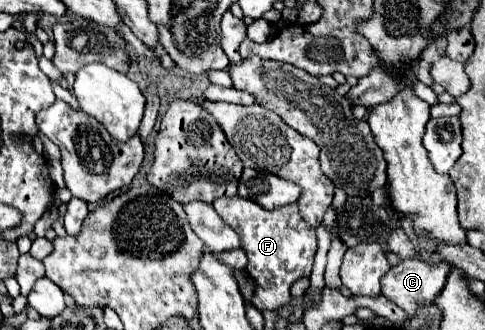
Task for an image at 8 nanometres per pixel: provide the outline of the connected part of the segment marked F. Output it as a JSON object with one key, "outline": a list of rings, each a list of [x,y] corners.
{"outline":[[[222,197],[216,199],[214,203],[216,213],[222,217],[224,223],[228,223],[240,237],[240,247],[244,249],[246,257],[248,257],[248,265],[246,265],[246,273],[254,279],[254,295],[252,295],[252,305],[260,311],[276,311],[280,307],[284,307],[290,301],[290,287],[294,281],[302,279],[302,277],[310,277],[312,273],[312,263],[314,263],[314,255],[316,255],[316,233],[314,227],[310,227],[300,211],[298,211],[298,203],[290,203],[286,207],[278,207],[278,209],[264,209],[258,203],[250,201],[250,199],[242,199],[242,197]]]}

